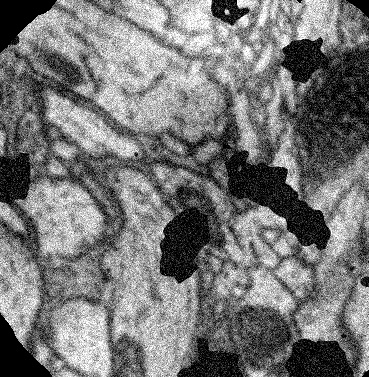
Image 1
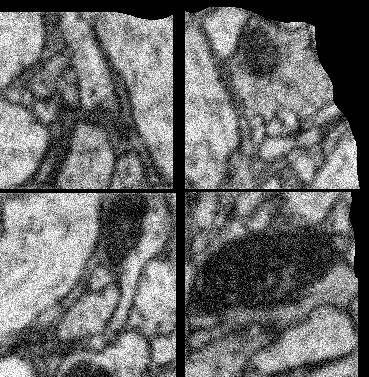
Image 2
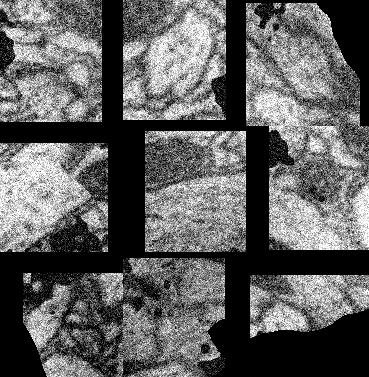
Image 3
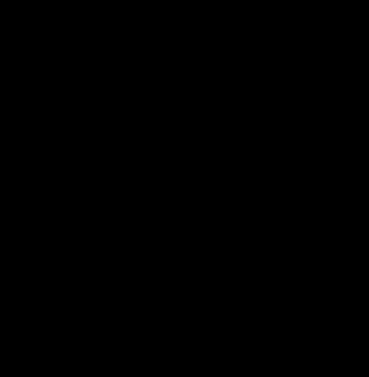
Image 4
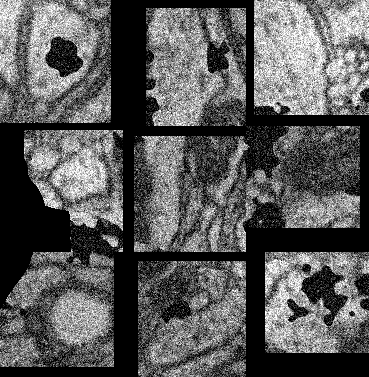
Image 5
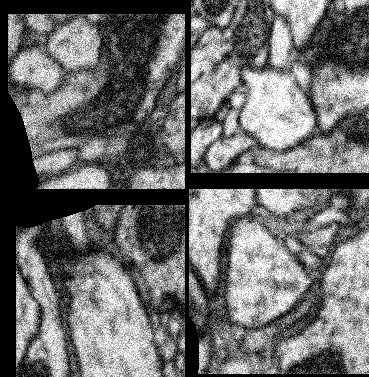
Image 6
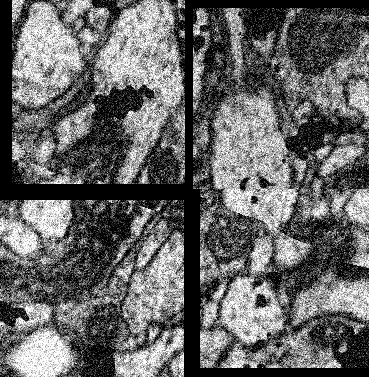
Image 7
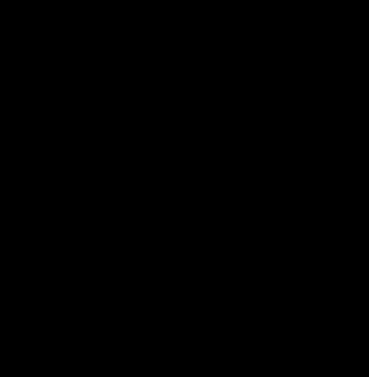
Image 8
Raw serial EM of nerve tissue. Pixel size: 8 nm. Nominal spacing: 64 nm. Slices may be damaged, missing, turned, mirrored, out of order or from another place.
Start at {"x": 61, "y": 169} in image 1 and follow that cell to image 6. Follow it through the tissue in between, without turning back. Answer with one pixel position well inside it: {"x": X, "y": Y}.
{"x": 311, "y": 261}

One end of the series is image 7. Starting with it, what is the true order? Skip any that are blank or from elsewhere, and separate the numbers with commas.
7, 6, 5, 3, 2, 1

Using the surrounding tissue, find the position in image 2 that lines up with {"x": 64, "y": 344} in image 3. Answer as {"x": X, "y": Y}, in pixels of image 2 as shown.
{"x": 48, "y": 46}

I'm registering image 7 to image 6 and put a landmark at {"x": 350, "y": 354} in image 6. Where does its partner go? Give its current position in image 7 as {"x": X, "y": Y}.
{"x": 123, "y": 147}

